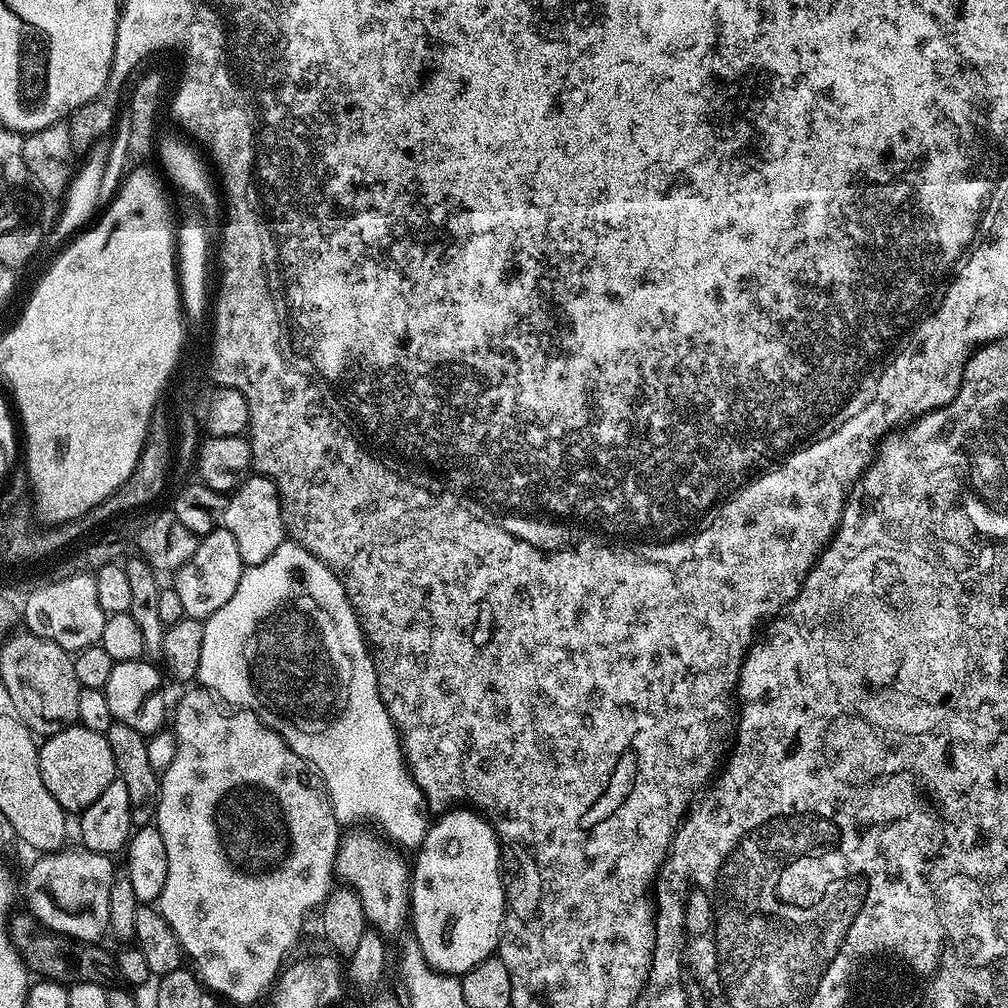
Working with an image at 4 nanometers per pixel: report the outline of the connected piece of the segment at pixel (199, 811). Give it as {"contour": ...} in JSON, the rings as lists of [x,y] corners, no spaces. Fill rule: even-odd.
{"contour":[[[188,686],[184,693],[180,696],[180,701],[174,704],[174,720],[176,716],[176,725],[174,731],[176,734],[176,757],[174,762],[170,762],[170,766],[164,771],[160,778],[160,801],[158,802],[158,810],[156,811],[156,819],[154,827],[162,834],[162,842],[166,846],[166,886],[162,886],[162,894],[158,901],[160,913],[166,918],[166,922],[170,922],[170,926],[174,930],[174,934],[178,934],[178,942],[184,947],[187,959],[193,960],[195,971],[198,973],[205,989],[217,992],[220,996],[225,996],[228,1000],[233,1000],[236,1004],[252,1004],[256,999],[263,997],[265,993],[271,989],[276,983],[276,977],[280,975],[285,967],[286,959],[284,955],[292,948],[292,943],[300,936],[300,927],[304,924],[304,919],[308,916],[311,908],[319,909],[323,905],[325,898],[334,888],[334,865],[336,862],[336,850],[342,839],[342,831],[340,832],[340,824],[336,821],[338,816],[337,809],[332,807],[328,800],[327,791],[318,783],[317,777],[314,775],[313,769],[298,754],[294,754],[294,750],[290,750],[290,746],[278,735],[273,728],[268,728],[262,723],[253,712],[247,708],[236,708],[230,710],[229,705],[221,702],[215,692],[211,692],[203,686]]]}

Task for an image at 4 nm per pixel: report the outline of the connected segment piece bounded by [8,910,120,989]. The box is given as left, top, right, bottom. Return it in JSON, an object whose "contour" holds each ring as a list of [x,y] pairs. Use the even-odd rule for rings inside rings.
{"contour":[[[17,911],[8,922],[8,937],[24,959],[24,966],[29,973],[45,980],[53,980],[55,984],[71,986],[82,982],[94,982],[94,986],[109,989],[120,980],[120,971],[116,965],[116,956],[100,948],[99,943],[73,940],[71,936],[62,936],[51,932],[49,928],[31,916],[27,911]]]}

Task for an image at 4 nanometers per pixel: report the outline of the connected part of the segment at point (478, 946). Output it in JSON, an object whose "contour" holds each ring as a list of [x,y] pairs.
{"contour":[[[464,806],[441,815],[419,841],[421,852],[410,868],[410,928],[416,931],[414,943],[422,950],[422,958],[435,972],[457,978],[469,972],[478,962],[493,955],[500,947],[504,923],[504,886],[500,858],[500,837],[483,816]]]}

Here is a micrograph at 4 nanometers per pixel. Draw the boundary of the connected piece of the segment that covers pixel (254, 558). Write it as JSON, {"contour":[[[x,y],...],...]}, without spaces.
{"contour":[[[249,475],[228,496],[222,526],[230,530],[230,534],[234,534],[234,543],[238,546],[238,554],[242,554],[245,566],[266,562],[266,558],[270,558],[270,554],[274,554],[274,550],[278,550],[278,546],[286,540],[276,481],[270,476]]]}

